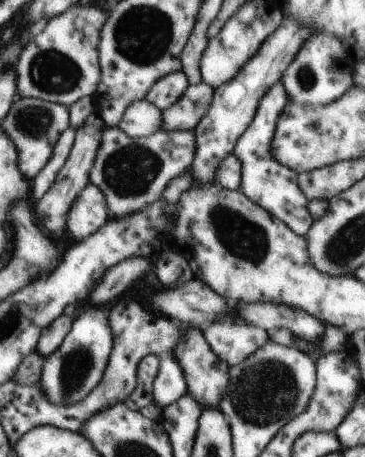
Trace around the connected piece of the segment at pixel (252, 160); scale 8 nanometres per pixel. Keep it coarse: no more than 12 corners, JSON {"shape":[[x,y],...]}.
{"shape":[[274,84],[233,154],[240,191],[292,233],[312,226],[299,174],[271,152],[289,102]]}

